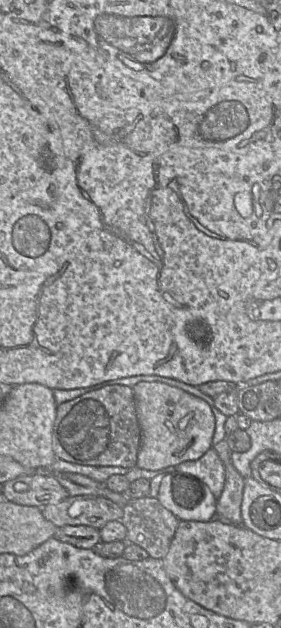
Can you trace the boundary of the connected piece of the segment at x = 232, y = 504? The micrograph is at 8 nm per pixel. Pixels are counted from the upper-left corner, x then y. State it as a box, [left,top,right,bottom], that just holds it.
[212,438,244,525]

